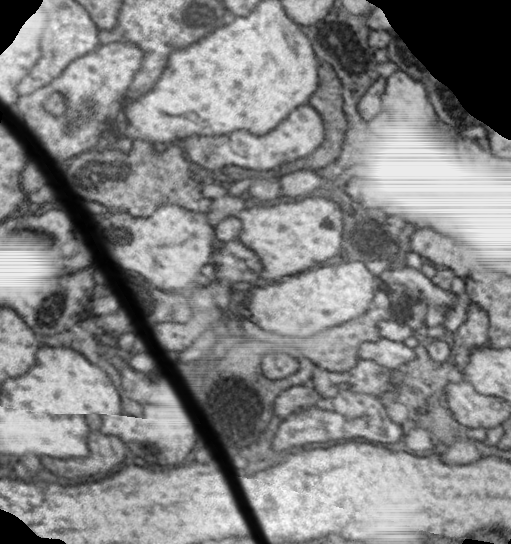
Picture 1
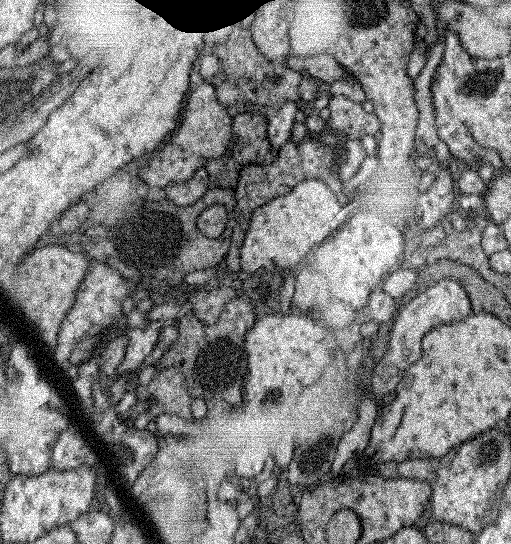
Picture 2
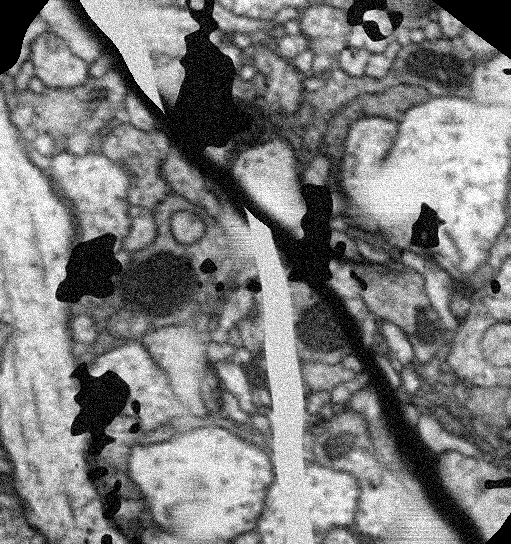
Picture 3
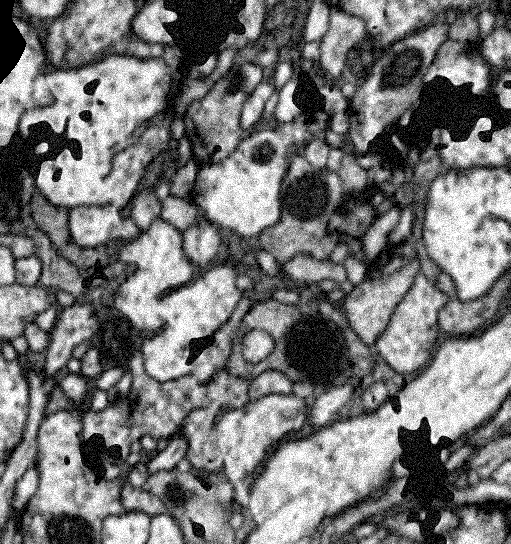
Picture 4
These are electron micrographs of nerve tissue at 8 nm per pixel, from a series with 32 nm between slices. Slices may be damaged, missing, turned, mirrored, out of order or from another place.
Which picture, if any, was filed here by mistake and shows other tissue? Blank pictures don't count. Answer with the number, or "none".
none

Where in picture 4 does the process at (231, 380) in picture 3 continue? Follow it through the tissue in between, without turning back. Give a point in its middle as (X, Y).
(373, 241)

